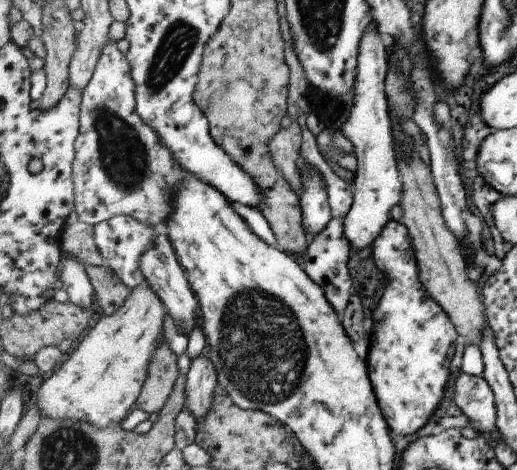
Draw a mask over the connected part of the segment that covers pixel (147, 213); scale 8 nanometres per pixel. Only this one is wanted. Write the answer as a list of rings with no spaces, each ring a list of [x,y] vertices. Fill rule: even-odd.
[[[111,41],[103,49],[93,78],[84,88],[82,113],[80,114],[80,133],[76,140],[74,160],[74,185],[76,194],[76,212],[87,224],[95,226],[117,215],[129,215],[139,222],[156,229],[165,228],[176,208],[174,201],[178,192],[178,183],[182,183],[192,174],[183,168],[174,157],[172,150],[164,143],[161,135],[136,111],[136,85],[132,66],[126,53],[117,48],[117,41]]]

